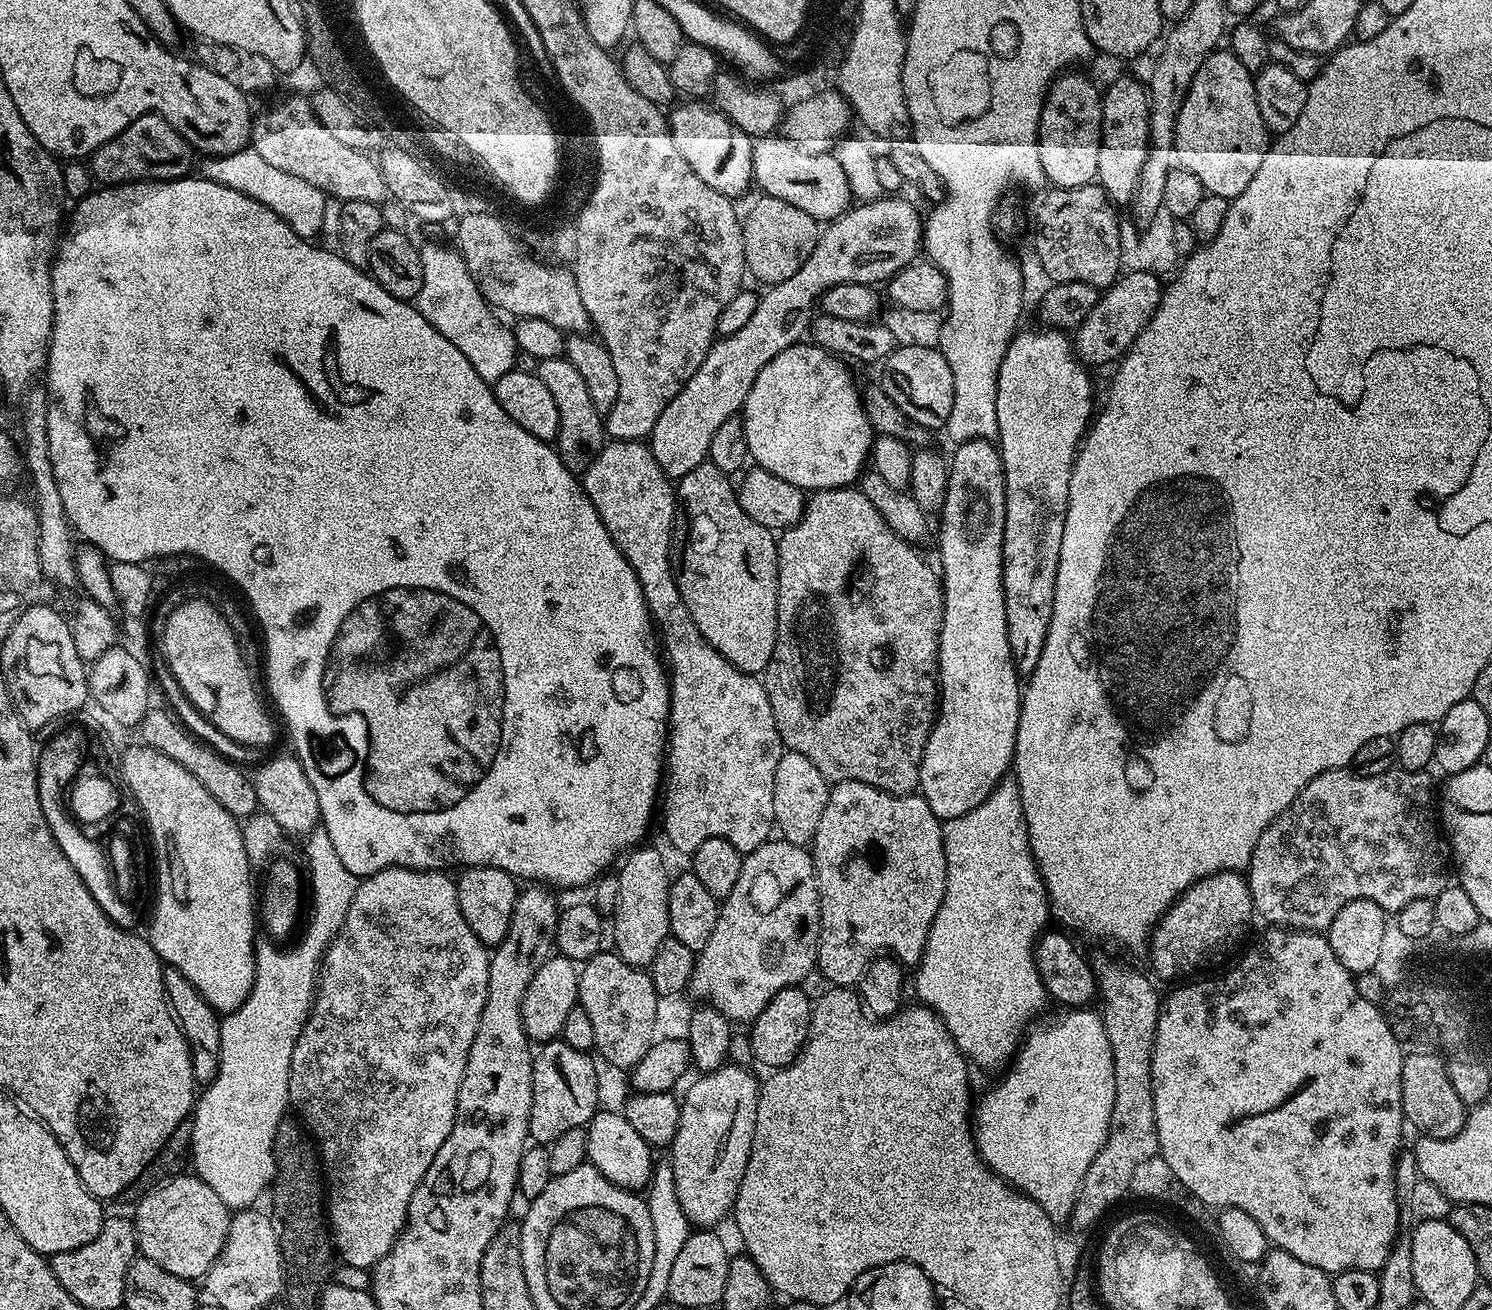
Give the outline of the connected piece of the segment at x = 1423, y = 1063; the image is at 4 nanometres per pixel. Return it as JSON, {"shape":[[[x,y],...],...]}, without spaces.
{"shape":[[[1430,1050],[1409,1051],[1402,1062],[1402,1110],[1405,1121],[1417,1128],[1417,1133],[1435,1140],[1449,1140],[1462,1130],[1466,1106],[1450,1086],[1448,1065]]]}

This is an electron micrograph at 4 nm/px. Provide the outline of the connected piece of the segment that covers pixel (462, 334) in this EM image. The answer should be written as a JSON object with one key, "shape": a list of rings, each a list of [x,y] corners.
{"shape":[[[444,244],[423,245],[420,248],[420,257],[424,273],[422,274],[422,290],[418,290],[414,301],[417,310],[422,314],[422,318],[426,318],[426,322],[430,322],[430,326],[434,326],[434,330],[438,330],[438,334],[442,334],[442,338],[458,346],[458,351],[465,356],[466,362],[470,362],[470,366],[478,370],[478,378],[495,385],[496,380],[502,378],[502,374],[513,371],[515,366],[518,349],[516,339],[512,336],[512,328],[508,326],[503,328],[496,321],[497,313],[484,300],[474,278],[467,270],[466,262],[463,261],[455,247],[447,248]]]}

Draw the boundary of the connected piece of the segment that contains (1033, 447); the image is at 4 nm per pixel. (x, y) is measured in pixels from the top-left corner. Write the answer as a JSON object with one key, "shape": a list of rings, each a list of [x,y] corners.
{"shape":[[[1052,326],[1041,327],[1041,332],[1024,332],[1024,330],[1017,331],[1016,335],[1012,337],[1011,342],[1008,344],[1006,354],[1002,358],[1002,366],[1000,367],[1000,373],[998,374],[998,430],[1000,431],[998,437],[998,451],[1000,454],[1000,461],[1004,467],[1004,537],[1002,538],[1002,558],[1004,564],[1002,565],[1002,586],[1004,587],[1004,601],[1006,602],[1006,634],[1010,638],[1010,654],[1012,655],[1012,661],[1016,667],[1017,673],[1021,677],[1027,678],[1035,672],[1038,666],[1038,658],[1042,658],[1042,650],[1046,646],[1046,634],[1050,630],[1050,618],[1054,614],[1054,586],[1056,585],[1056,575],[1060,569],[1060,551],[1062,550],[1062,530],[1068,528],[1068,499],[1070,498],[1070,478],[1076,467],[1076,453],[1080,451],[1082,447],[1082,441],[1089,431],[1090,425],[1094,419],[1094,408],[1092,412],[1092,380],[1088,377],[1089,369],[1085,367],[1083,363],[1074,355],[1074,344],[1071,339],[1068,340],[1063,331],[1057,330]]]}

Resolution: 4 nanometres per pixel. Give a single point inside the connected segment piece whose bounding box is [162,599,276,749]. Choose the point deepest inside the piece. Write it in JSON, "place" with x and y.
{"place":[207,662]}

